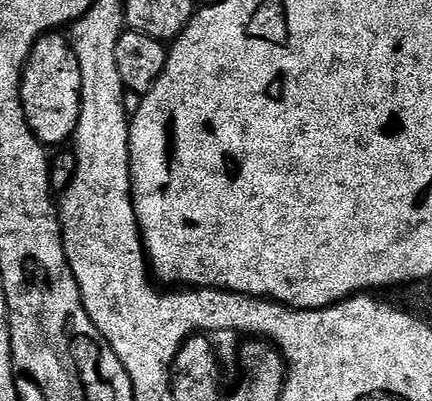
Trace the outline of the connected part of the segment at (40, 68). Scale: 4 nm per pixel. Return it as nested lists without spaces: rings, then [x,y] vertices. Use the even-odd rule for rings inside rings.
[[[59,31],[47,32],[40,36],[38,42],[28,55],[24,63],[24,76],[20,80],[20,101],[26,114],[26,122],[30,130],[45,146],[52,144],[64,144],[76,135],[78,118],[80,117],[80,103],[82,102],[82,70],[78,70],[78,58],[72,49],[72,41],[67,35]]]

